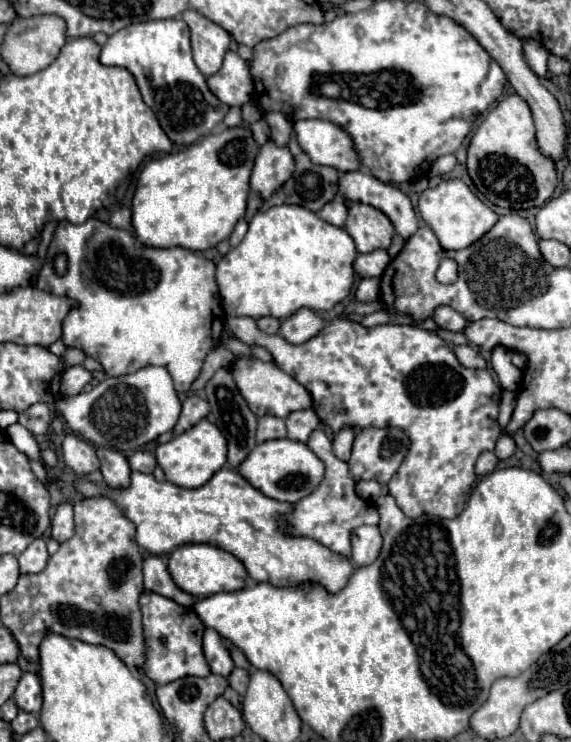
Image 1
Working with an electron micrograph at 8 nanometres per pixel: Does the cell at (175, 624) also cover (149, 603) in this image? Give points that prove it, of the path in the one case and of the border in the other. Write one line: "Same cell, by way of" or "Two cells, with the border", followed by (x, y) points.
Same cell, by way of (167, 610)

